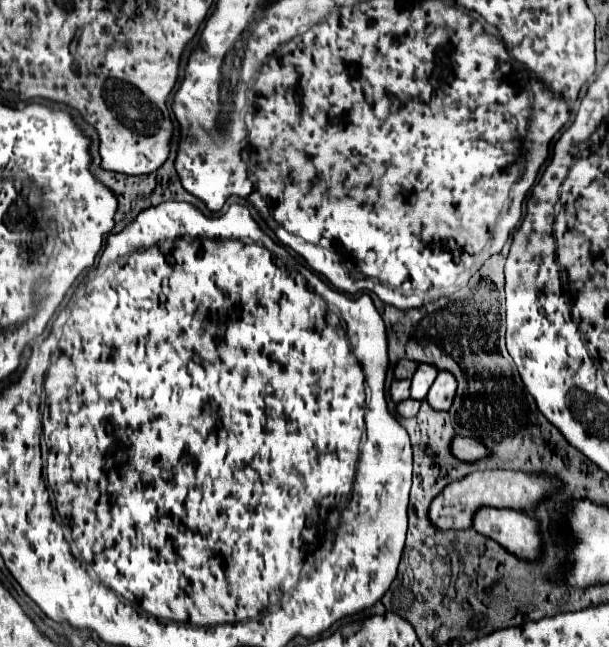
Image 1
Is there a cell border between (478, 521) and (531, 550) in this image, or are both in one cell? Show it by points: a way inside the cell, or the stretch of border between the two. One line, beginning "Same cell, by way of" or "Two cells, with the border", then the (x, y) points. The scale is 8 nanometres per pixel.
Same cell, by way of (507, 528)

